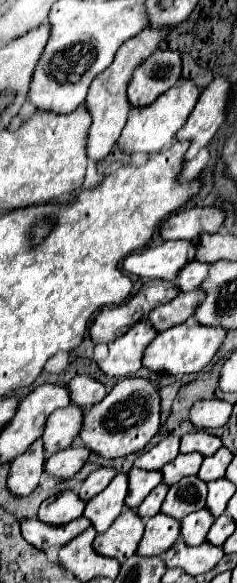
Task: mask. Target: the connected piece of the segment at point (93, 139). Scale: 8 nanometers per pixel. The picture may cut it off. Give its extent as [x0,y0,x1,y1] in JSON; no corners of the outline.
[85,28,169,162]

